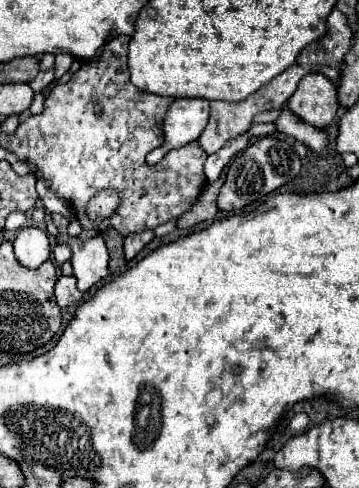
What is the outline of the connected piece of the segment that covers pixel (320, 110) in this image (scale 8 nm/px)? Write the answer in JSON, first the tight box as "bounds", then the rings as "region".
{"bounds":[287,73,337,129],"region":[[[309,73],[301,79],[287,107],[305,123],[325,129],[337,117],[337,87],[323,73]]]}

